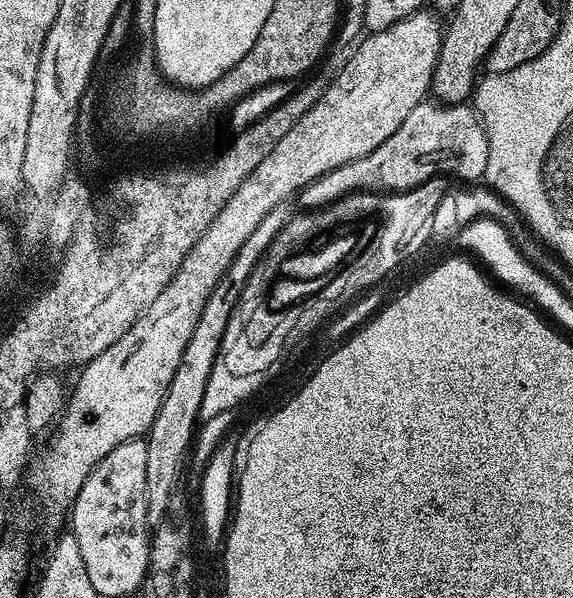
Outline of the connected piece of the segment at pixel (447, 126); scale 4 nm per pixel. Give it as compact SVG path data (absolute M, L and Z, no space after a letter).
M426 101L415 105L415 109L407 113L403 125L399 125L399 129L395 129L383 145L375 145L371 153L355 161L347 161L347 165L339 165L339 169L331 169L306 185L299 193L300 206L305 209L326 207L339 197L356 191L410 191L442 173L457 181L480 180L486 169L487 133L476 110L465 103L450 105Z

